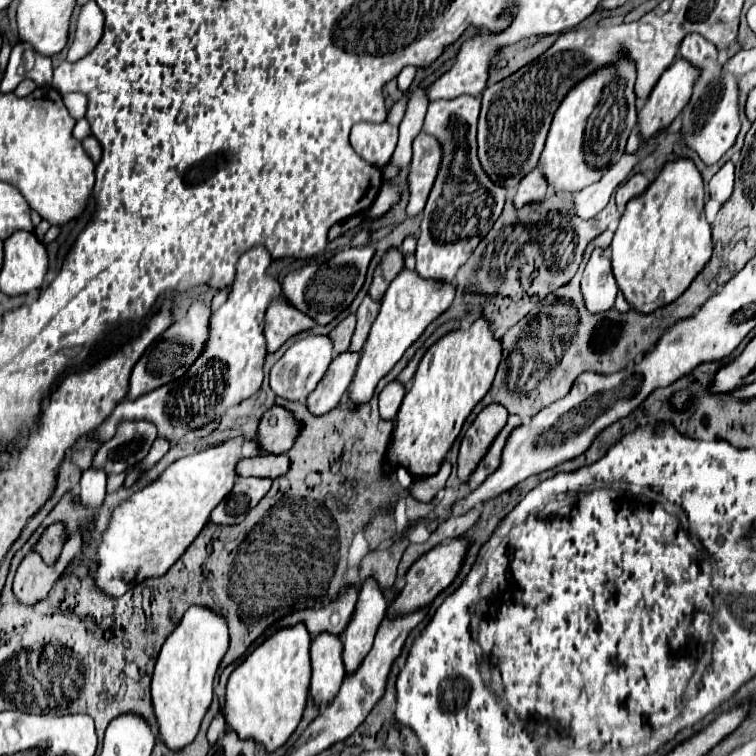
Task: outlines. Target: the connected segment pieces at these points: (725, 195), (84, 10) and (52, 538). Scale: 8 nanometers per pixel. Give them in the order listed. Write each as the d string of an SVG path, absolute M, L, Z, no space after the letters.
M727 161L709 181L709 195L711 199L715 199L717 203L725 203L733 191L733 171L735 165L733 161Z
M95 1L87 3L81 7L79 17L77 17L77 29L75 29L75 39L69 47L67 61L79 61L83 55L87 55L101 39L103 35L103 13L97 7Z
M57 521L43 531L41 539L35 543L33 549L39 551L39 555L43 555L43 561L47 565L55 565L55 561L61 555L61 545L65 543L65 539L67 539L67 527L65 523Z

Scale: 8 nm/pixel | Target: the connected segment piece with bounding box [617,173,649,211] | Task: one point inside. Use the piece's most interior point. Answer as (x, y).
(635, 185)

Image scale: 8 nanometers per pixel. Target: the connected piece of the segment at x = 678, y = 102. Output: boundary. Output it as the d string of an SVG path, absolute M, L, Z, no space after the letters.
M679 55L673 65L661 75L645 107L639 111L639 131L643 139L667 127L683 111L691 99L697 79L699 67Z

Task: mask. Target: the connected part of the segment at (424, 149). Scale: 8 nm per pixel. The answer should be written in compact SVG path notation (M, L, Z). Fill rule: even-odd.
M421 131L421 135L415 137L413 143L413 163L409 165L409 203L407 203L407 217L415 217L427 201L427 195L431 191L431 183L435 181L435 175L439 171L439 143L427 133Z

